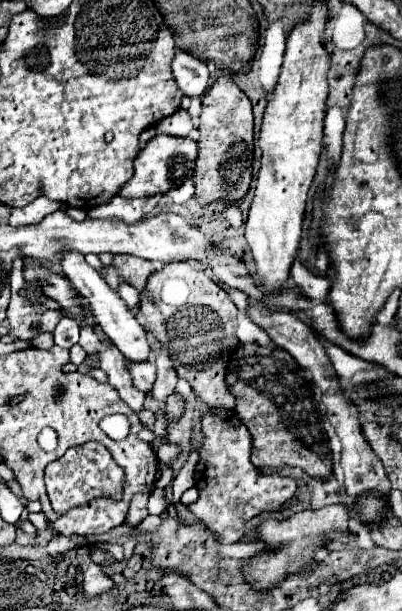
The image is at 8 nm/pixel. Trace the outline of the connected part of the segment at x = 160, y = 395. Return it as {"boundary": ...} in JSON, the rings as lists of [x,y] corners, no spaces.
{"boundary":[[[155,349],[157,357],[157,379],[151,389],[151,397],[157,401],[165,401],[169,395],[175,393],[175,383],[177,383],[177,373],[173,369],[173,363],[169,361],[167,353],[161,349]]]}

